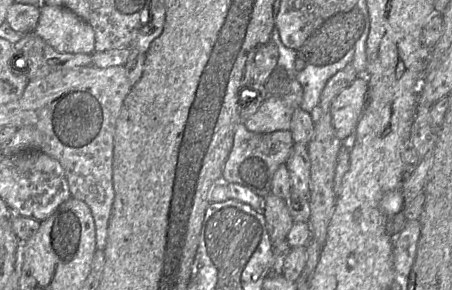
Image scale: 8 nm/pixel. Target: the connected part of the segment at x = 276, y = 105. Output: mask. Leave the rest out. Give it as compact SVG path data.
M293 80L290 92L283 97L268 96L258 111L244 121L245 127L255 133L271 133L278 130L290 130L292 115L300 107L303 88Z

